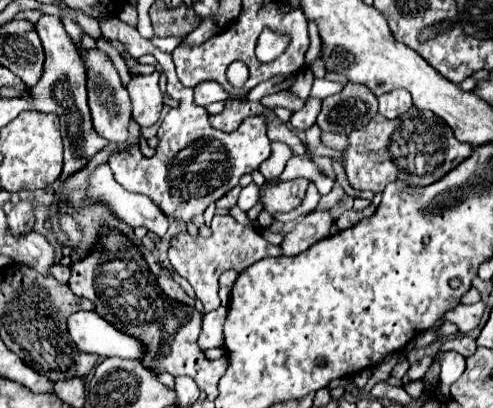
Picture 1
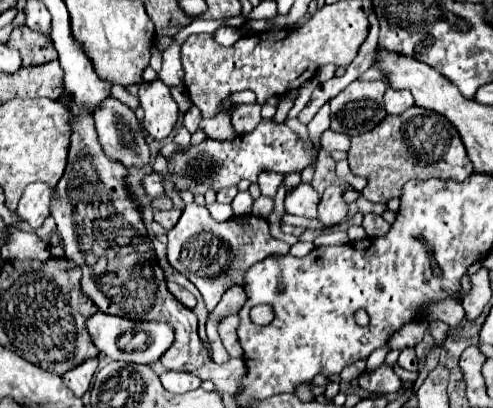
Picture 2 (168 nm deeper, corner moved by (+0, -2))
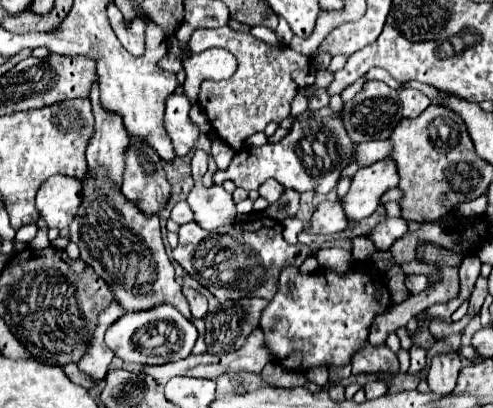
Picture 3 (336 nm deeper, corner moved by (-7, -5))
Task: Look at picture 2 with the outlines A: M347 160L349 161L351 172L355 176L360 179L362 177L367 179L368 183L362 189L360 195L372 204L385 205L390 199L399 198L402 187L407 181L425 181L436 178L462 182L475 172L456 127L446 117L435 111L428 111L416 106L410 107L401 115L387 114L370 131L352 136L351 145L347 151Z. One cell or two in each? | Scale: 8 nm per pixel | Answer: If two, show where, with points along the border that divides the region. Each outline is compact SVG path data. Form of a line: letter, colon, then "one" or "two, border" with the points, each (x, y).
A: one

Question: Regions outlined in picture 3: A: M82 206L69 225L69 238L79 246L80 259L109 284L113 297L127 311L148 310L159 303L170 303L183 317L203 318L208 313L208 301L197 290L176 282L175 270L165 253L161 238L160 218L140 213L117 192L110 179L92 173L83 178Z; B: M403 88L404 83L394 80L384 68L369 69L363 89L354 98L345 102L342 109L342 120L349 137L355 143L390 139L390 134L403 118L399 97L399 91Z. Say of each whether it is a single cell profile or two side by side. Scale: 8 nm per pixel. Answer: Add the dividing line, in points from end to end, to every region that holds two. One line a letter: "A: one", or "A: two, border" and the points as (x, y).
A: two, border (182, 286), (182, 294), (186, 298), (192, 315)
B: two, border (366, 79), (378, 79), (398, 91)

